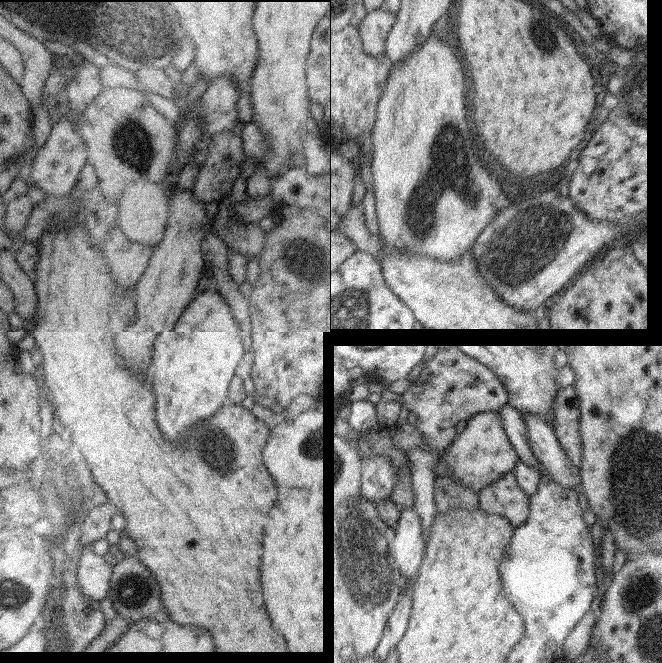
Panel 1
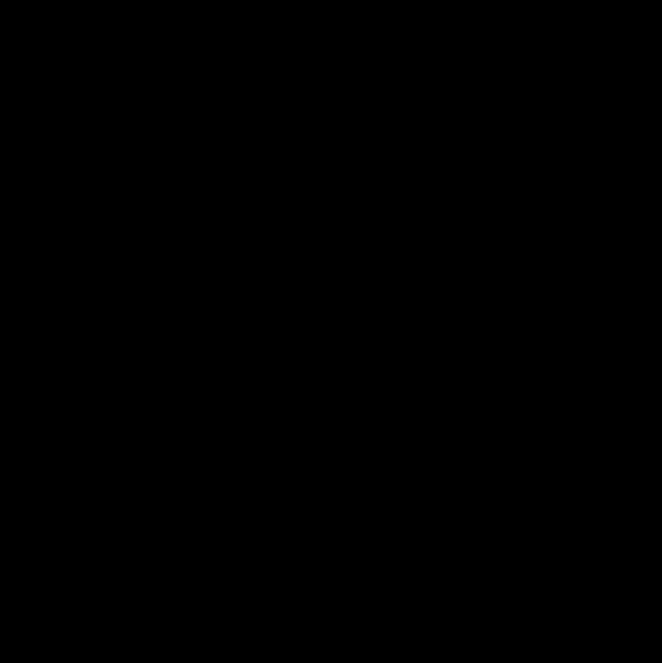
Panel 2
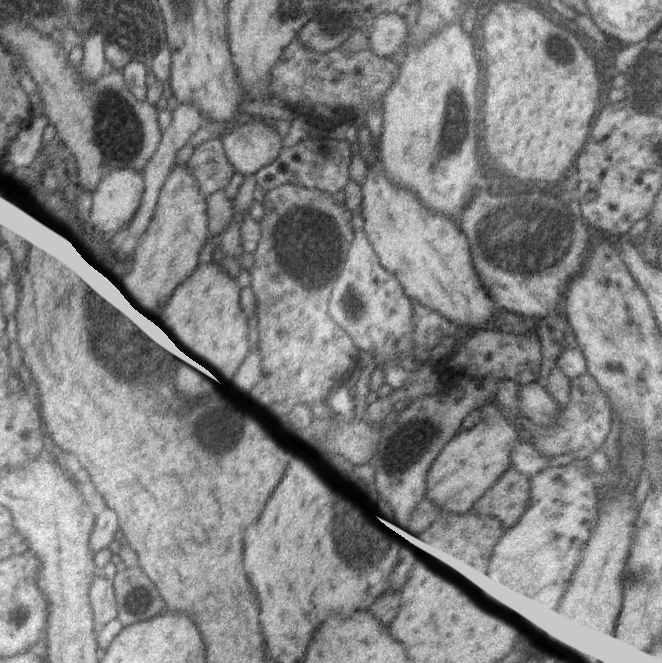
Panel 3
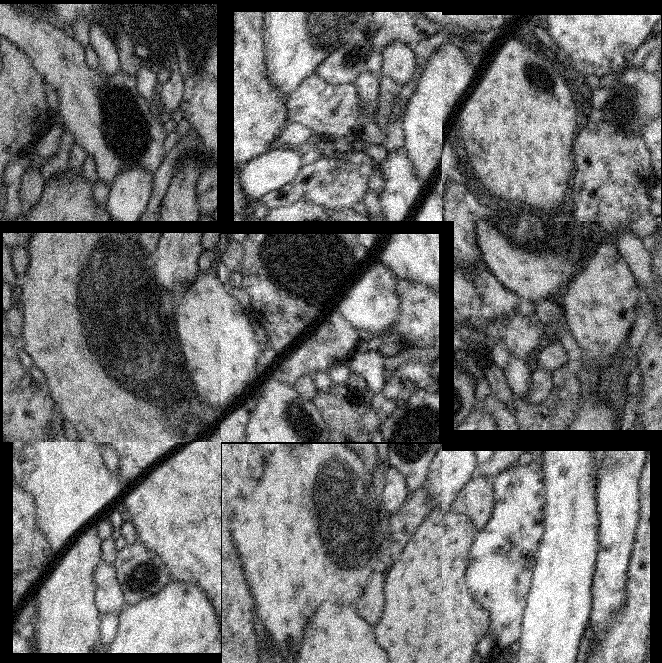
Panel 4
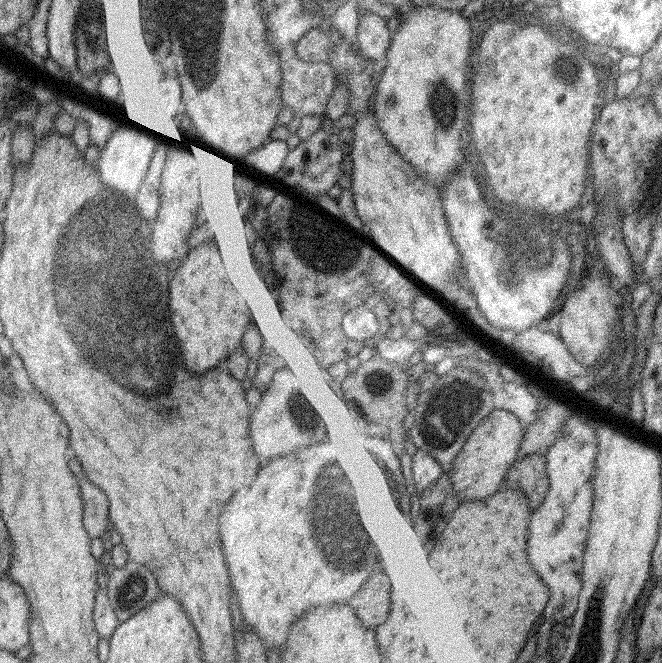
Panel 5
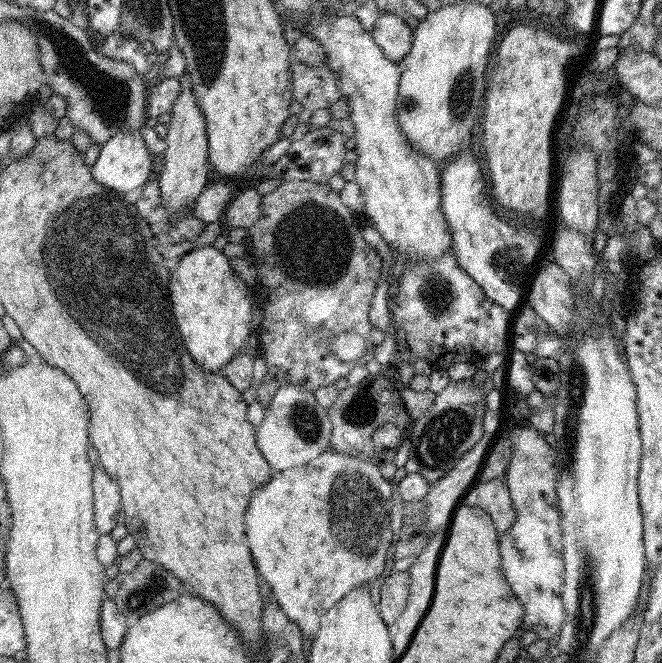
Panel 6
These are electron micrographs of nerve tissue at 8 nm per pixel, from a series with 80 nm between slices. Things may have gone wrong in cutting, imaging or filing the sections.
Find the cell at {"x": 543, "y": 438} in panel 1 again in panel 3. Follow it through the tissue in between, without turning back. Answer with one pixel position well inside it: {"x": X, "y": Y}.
{"x": 537, "y": 405}

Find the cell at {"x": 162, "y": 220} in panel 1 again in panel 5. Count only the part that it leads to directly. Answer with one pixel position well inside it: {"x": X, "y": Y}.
{"x": 125, "y": 160}

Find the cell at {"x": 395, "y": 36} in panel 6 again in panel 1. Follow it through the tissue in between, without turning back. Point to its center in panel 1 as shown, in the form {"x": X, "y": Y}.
{"x": 374, "y": 28}

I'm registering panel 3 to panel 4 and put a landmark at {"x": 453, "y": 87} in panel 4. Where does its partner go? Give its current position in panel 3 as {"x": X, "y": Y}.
{"x": 452, "y": 45}

